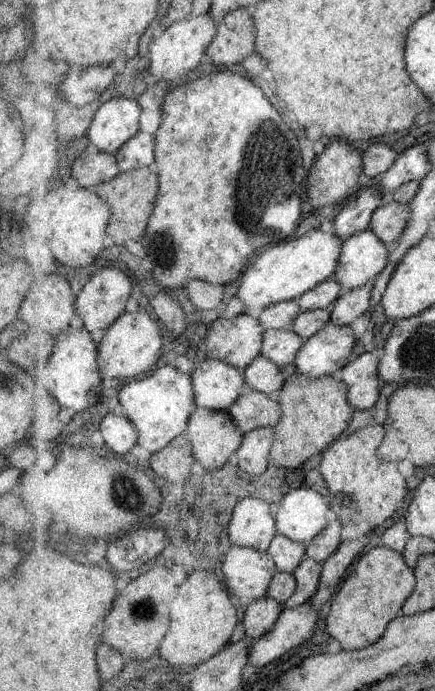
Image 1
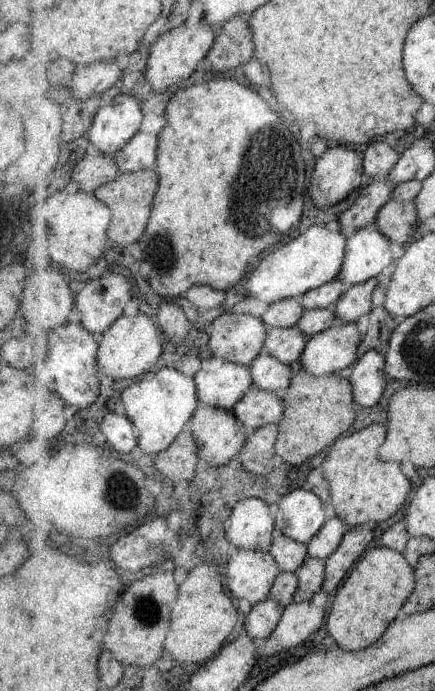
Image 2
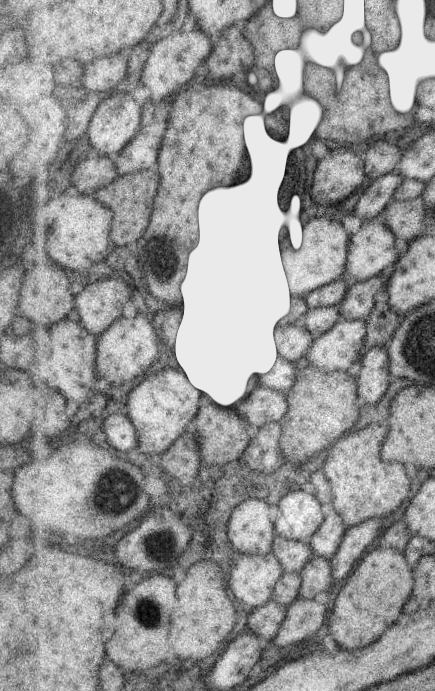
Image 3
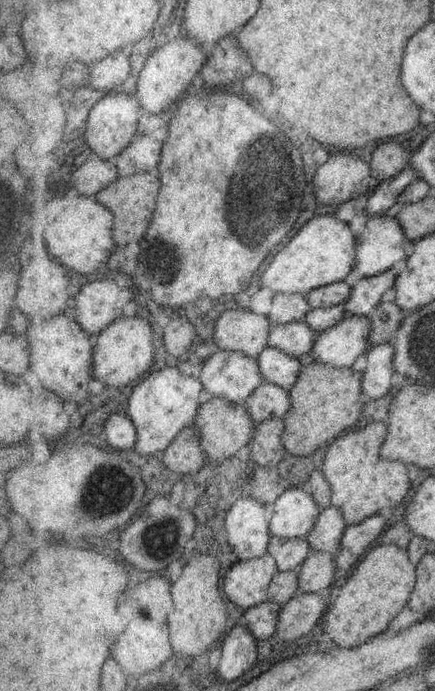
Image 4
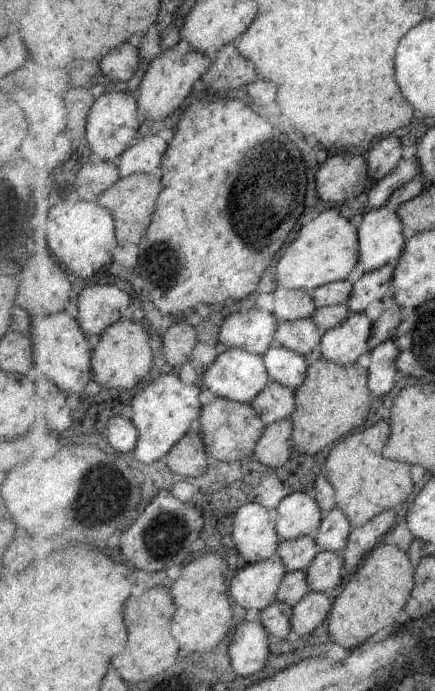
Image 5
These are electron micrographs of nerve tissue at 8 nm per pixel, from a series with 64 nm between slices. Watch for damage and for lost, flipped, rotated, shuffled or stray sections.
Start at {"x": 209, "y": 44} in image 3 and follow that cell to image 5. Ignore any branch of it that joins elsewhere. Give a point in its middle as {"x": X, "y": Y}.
{"x": 171, "y": 80}

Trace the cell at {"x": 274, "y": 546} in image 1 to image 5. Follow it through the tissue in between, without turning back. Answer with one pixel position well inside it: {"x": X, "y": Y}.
{"x": 299, "y": 555}

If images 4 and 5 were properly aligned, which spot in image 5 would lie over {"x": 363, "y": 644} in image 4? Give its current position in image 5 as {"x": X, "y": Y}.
{"x": 363, "y": 646}

